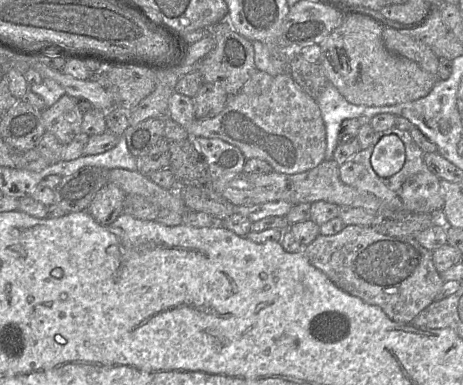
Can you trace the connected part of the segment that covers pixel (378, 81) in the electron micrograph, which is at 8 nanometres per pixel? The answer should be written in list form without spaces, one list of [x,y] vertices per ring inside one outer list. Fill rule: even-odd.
[[[345,16],[342,24],[319,44],[321,54],[318,63],[323,73],[351,104],[389,106],[414,101],[426,96],[438,80],[437,75],[425,71],[416,62],[390,53],[383,44],[383,28],[384,25],[365,16]]]

